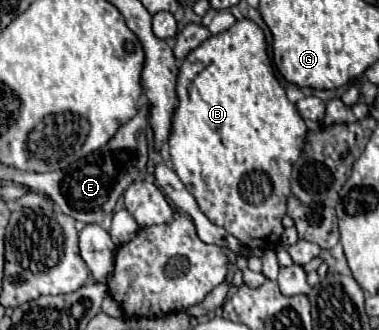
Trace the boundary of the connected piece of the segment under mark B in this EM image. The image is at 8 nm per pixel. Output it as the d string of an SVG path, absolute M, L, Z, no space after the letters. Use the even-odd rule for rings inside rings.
M241 19L233 27L229 27L227 31L223 31L219 35L211 35L207 41L203 41L197 49L193 49L185 57L185 61L183 61L177 77L179 77L177 79L179 81L177 83L177 101L179 101L179 105L177 105L175 113L173 113L171 135L169 135L169 141L167 141L169 143L169 155L171 155L173 171L183 181L183 185L187 187L187 191L195 197L199 209L205 213L205 217L211 223L227 229L245 247L257 247L257 249L263 249L263 251L265 249L275 249L279 245L279 239L281 239L281 233L283 233L281 219L287 213L287 197L291 195L290 178L293 165L300 157L303 145L305 145L305 139L307 139L307 125L299 117L295 105L285 97L285 89L281 87L281 83L277 81L277 77L273 73L273 67L271 67L271 61L269 61L269 55L267 55L267 43L265 43L263 29L257 23L249 21L249 19Z

